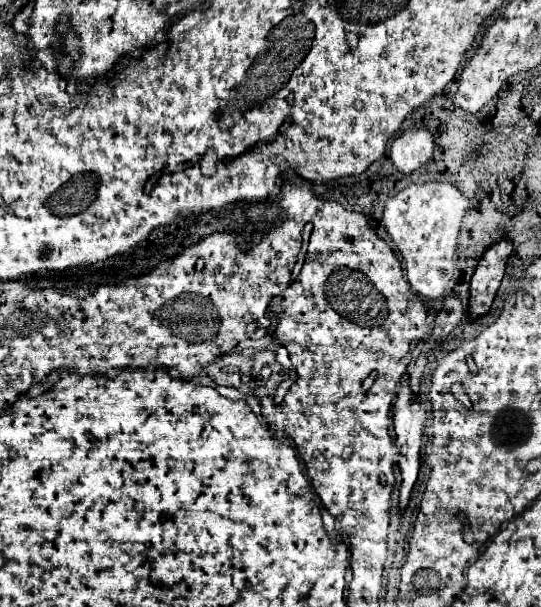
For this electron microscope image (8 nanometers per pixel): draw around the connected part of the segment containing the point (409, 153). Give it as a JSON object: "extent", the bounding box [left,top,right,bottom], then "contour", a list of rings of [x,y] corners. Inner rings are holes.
{"extent":[391,126,433,176],"contour":[[[413,126],[409,130],[405,130],[401,136],[395,138],[395,142],[391,144],[391,162],[395,164],[395,168],[404,176],[409,176],[415,171],[415,166],[423,166],[429,158],[433,156],[433,136],[429,130],[425,130],[423,126]]]}

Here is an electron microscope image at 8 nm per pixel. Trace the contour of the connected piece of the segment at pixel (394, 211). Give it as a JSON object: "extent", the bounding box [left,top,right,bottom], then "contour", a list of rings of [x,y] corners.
{"extent":[383,182,469,298],"contour":[[[447,182],[409,184],[385,204],[383,224],[403,256],[405,274],[415,292],[427,298],[441,298],[447,292],[447,284],[455,270],[453,258],[459,226],[467,208],[469,202],[463,194]]]}

